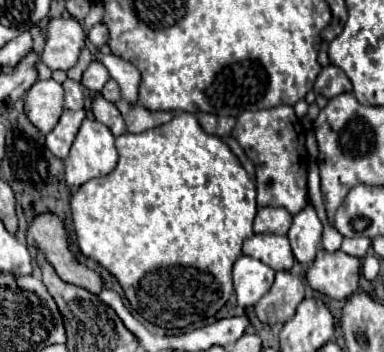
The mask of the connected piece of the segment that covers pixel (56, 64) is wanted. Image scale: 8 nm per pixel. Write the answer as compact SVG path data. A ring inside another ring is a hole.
M71 16L51 18L45 26L45 50L41 54L41 60L51 70L67 70L77 64L83 44L85 30L79 20Z

